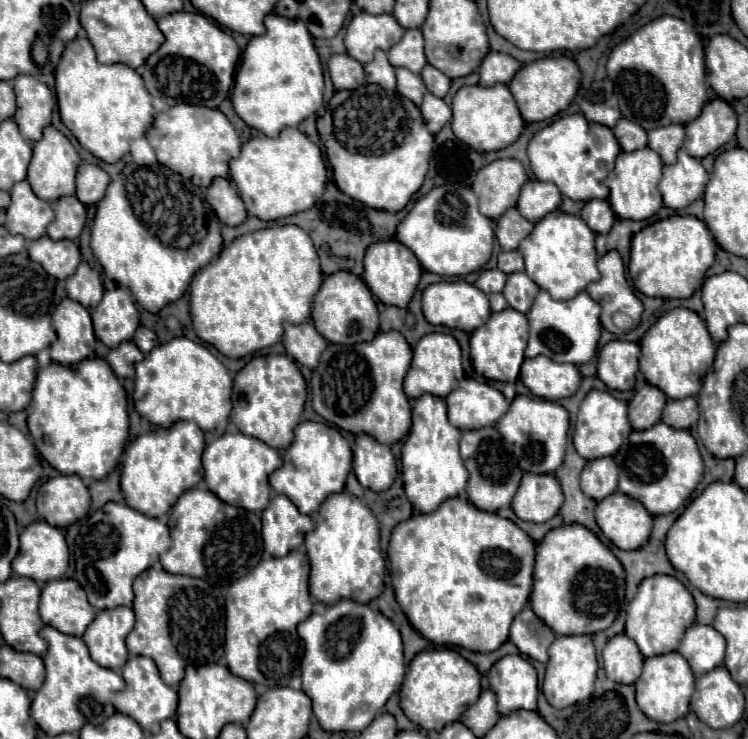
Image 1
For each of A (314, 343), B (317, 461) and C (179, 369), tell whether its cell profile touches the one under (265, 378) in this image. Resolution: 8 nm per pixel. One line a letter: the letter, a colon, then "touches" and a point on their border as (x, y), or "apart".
A: touches (292, 358)
B: touches (293, 434)
C: touches (231, 399)

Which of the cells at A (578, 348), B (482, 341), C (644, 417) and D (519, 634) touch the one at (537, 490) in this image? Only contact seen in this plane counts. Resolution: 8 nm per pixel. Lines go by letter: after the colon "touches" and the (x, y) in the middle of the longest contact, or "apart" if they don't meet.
A: apart
B: apart
C: apart
D: apart

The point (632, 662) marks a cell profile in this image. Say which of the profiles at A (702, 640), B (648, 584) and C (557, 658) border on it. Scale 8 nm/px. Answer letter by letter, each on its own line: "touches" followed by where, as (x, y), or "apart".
A: apart
B: touches (635, 644)
C: touches (599, 660)

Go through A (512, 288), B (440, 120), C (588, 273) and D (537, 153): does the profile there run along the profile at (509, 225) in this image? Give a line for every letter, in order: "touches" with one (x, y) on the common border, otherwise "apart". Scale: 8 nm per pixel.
A: apart
B: apart
C: touches (525, 236)
D: apart

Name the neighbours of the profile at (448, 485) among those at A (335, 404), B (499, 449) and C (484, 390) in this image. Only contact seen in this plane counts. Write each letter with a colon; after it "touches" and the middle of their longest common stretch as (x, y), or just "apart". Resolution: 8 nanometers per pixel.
A: touches (410, 418)
B: touches (463, 466)
C: touches (448, 416)

